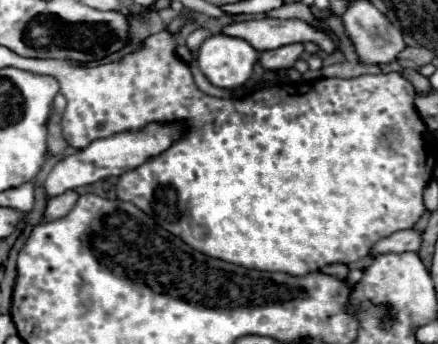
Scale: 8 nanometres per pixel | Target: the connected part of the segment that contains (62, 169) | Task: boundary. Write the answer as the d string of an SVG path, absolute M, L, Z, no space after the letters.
M173 122L173 124L149 124L139 132L121 132L121 134L113 134L109 138L101 138L91 142L87 148L65 156L63 160L59 160L53 170L49 172L47 180L45 180L45 190L47 190L47 198L59 196L65 190L73 190L79 186L87 186L93 184L97 180L109 178L109 176L121 176L137 166L141 166L141 162L161 154L161 150L167 150L171 146L173 140L177 140L183 132L183 124Z

